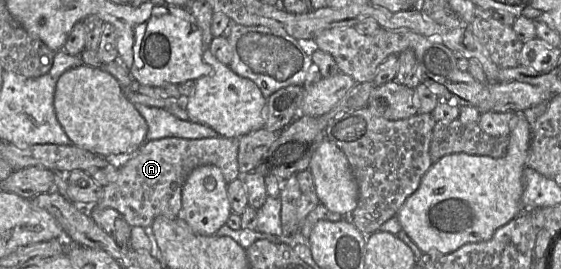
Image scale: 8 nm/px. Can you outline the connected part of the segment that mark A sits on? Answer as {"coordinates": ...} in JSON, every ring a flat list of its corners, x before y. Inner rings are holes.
{"coordinates":[[165,137,157,140,150,140,146,141,141,148,133,154,133,156,123,165,119,168,118,176,117,178,104,186,104,193,100,200,98,200,96,203,86,203,87,205,94,205,96,208,113,208,116,209,120,214,123,215,126,222,131,226,139,226,143,228,150,228,152,225,154,219,158,216,165,216,169,219,175,219,179,217,179,212,182,207,182,188,183,185,188,178,189,174,197,167,202,165,215,165,222,171,225,180,227,183,239,178,239,165,238,165,238,151,239,151,239,137,207,137,207,138,200,138,200,139,188,139,188,138,180,138,180,137]]}

